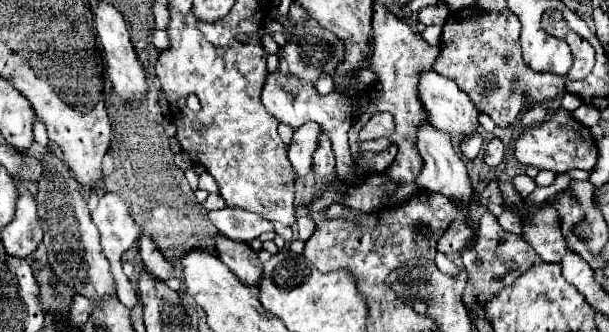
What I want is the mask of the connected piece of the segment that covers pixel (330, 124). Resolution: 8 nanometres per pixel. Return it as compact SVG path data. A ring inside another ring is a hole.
M276 71L268 73L264 87L262 87L262 103L264 107L282 123L290 125L292 129L298 129L302 123L308 119L314 119L316 123L322 125L323 131L332 141L332 149L335 154L336 173L342 179L348 179L352 185L358 185L363 182L363 177L358 177L355 166L352 161L352 151L348 147L348 129L352 127L352 103L348 97L342 97L340 93L332 91L328 95L320 95L314 85L306 83L304 79L290 77L288 73Z

